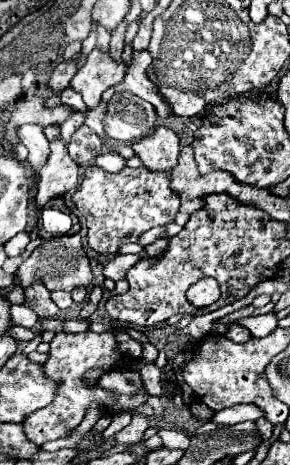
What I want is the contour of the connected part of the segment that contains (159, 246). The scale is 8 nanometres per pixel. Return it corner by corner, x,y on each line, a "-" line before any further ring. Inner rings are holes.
159,239
153,244
147,245
145,247
145,252
148,257
157,258
157,256
162,256
168,246
167,239

